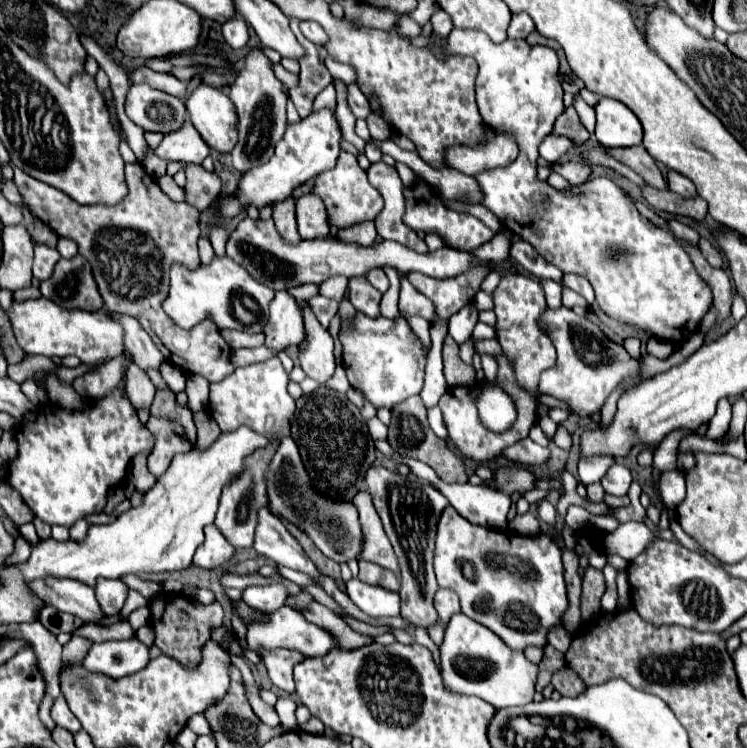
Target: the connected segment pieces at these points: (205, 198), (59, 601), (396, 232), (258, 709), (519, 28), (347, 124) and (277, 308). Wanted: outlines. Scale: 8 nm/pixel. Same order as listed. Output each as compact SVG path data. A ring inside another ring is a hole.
M188 164L186 168L186 202L204 212L220 194L220 178L202 168L202 164Z
M34 580L32 590L60 612L78 616L82 622L98 624L104 618L94 590L76 580Z
M384 162L370 164L366 170L370 184L382 194L384 210L374 218L376 230L384 240L396 240L416 252L428 252L426 242L404 224L404 184L396 168L386 166Z
M230 656L230 658L232 658L232 664L234 664L236 668L240 668L240 672L242 672L242 678L244 678L244 682L246 682L246 686L248 686L248 694L250 694L248 698L250 698L250 704L252 704L254 714L256 714L264 724L268 724L268 726L278 726L280 720L278 720L276 710L274 710L272 706L264 704L264 702L260 700L260 696L258 696L258 684L256 684L254 678L252 678L252 672L250 672L250 668L248 668L248 662L246 662L244 658L240 658L240 656Z
M526 12L512 14L510 26L508 26L508 38L526 38L534 30L534 22Z
M334 82L334 86L336 86L336 92L338 92L336 120L338 120L338 124L340 124L342 138L348 140L348 142L352 142L352 144L360 150L360 154L362 154L366 142L364 142L364 140L354 132L354 122L356 122L356 118L352 116L352 112L350 112L348 106L346 106L346 84L342 84L342 82Z
M286 290L276 292L270 302L270 318L264 328L266 346L284 350L286 346L296 346L304 338L304 320L300 304Z

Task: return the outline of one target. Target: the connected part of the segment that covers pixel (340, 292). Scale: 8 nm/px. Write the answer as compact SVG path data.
M334 276L332 280L326 280L324 284L320 284L320 294L336 302L342 302L346 296L346 286L348 286L348 278Z

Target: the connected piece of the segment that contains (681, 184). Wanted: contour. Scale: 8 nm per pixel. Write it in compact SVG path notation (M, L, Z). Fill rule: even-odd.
M670 170L670 174L668 174L668 186L670 186L672 192L680 194L682 198L696 198L698 196L696 186L692 184L692 180L688 180L686 176L682 176L674 170Z

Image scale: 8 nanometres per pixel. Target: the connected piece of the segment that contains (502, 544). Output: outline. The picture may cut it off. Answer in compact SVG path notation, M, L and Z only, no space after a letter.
M452 506L442 512L434 554L436 580L460 596L462 612L498 634L512 650L546 646L548 630L562 626L568 594L562 568L562 550L548 534L526 538L496 532L464 520Z

